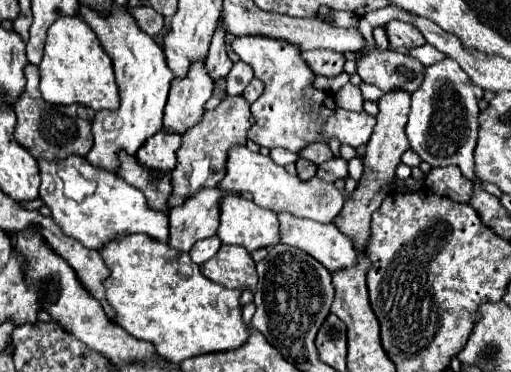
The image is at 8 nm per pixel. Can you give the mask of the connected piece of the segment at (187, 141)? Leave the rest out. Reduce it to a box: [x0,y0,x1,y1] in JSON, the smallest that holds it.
[168,96,252,208]

